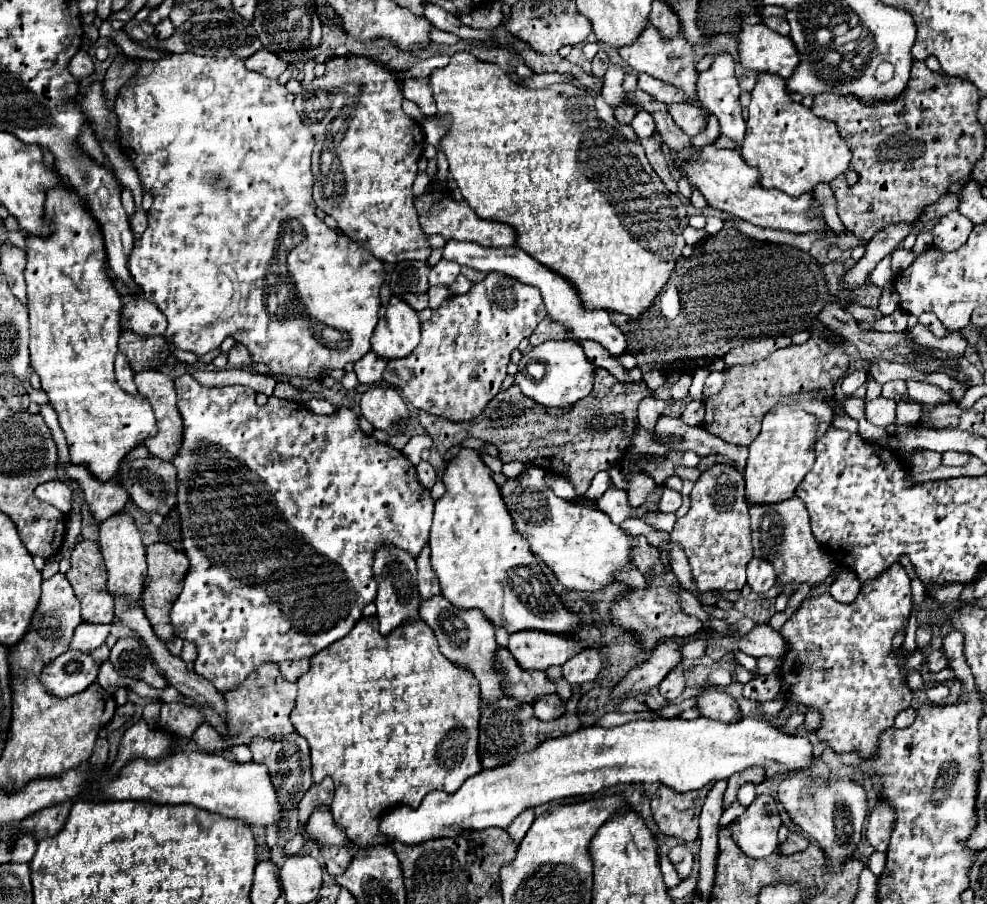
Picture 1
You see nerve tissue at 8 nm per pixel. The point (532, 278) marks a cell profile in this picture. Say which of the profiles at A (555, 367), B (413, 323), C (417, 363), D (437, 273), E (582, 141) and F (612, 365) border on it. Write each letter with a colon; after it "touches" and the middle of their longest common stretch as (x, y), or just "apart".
A: touches (574, 339)
B: apart
C: touches (522, 283)
D: touches (452, 261)
E: touches (563, 277)
F: touches (598, 343)

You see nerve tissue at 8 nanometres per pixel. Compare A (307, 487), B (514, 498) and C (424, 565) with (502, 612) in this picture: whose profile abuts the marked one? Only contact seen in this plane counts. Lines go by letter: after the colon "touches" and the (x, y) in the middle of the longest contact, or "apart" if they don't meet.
A: touches (432, 521)
B: touches (517, 529)
C: touches (432, 568)

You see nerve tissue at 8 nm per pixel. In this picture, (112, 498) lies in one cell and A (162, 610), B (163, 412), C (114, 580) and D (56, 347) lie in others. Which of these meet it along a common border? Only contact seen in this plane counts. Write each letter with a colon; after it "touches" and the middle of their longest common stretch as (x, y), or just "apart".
A: apart
B: apart
C: touches (109, 516)
D: touches (90, 471)

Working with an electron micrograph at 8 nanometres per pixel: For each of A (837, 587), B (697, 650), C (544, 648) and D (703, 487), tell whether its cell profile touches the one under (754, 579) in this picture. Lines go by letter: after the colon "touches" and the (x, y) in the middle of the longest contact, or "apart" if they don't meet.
A: apart
B: apart
C: apart
D: touches (746, 569)

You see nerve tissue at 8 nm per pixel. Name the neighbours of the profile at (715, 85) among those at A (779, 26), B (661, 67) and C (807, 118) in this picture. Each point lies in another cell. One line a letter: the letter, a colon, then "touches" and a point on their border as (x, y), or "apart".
A: apart
B: touches (696, 92)
C: touches (744, 134)

